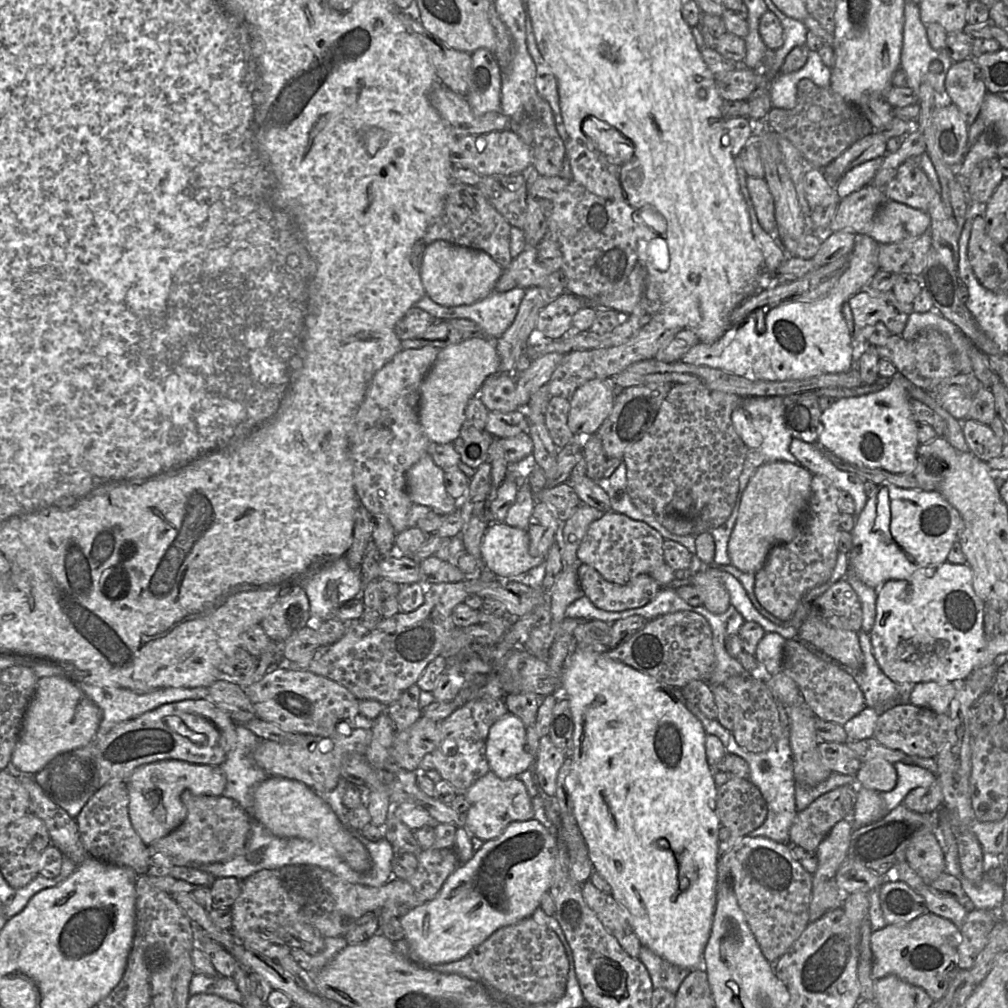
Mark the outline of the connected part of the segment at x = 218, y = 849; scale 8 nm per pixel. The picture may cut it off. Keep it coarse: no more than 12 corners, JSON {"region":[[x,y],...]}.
{"region":[[184,791],[186,819],[149,846],[205,864],[241,853],[252,817]]}

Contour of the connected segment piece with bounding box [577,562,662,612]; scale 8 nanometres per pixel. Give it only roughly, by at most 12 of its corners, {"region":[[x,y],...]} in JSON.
{"region":[[579,562],[584,595],[612,612],[643,607],[662,588],[649,574],[623,585]]}

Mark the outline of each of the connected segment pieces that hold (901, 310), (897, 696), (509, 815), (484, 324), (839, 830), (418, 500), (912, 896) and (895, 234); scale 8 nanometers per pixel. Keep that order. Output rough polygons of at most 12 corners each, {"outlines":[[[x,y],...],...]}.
{"outlines":[[[869,286],[849,299],[853,339],[869,343],[879,322],[902,334],[913,304]],[[870,632],[858,636],[864,658],[851,669],[817,649],[853,676],[866,707],[908,702],[914,684],[890,679],[874,657]],[[492,771],[466,791],[464,826],[483,842],[534,817],[517,777]],[[524,288],[493,290],[446,306],[427,294],[414,306],[434,318],[469,319],[496,339],[512,325]],[[839,821],[816,850],[810,922],[840,907],[836,874],[853,826]],[[429,453],[406,473],[413,504],[441,516],[460,501],[446,490],[444,470]],[[905,882],[884,883],[879,898],[887,925],[929,912]],[[888,200],[870,235],[893,243],[930,230],[928,212]]]}

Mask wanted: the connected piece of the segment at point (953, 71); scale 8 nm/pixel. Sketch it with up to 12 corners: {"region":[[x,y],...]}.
{"region":[[974,57],[952,64],[945,88],[967,123],[988,93]]}

